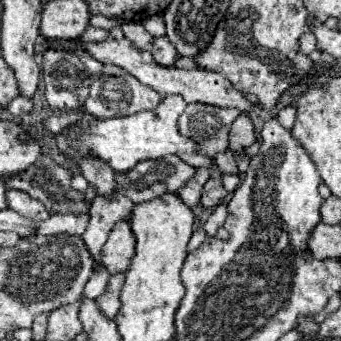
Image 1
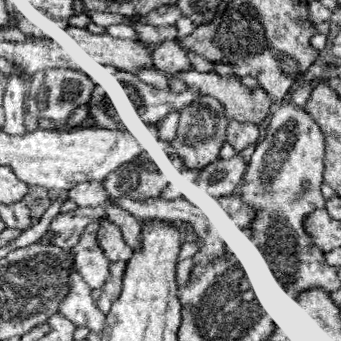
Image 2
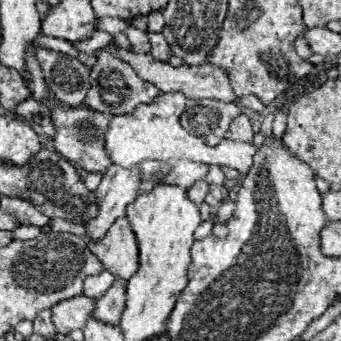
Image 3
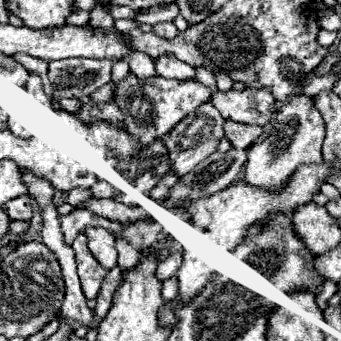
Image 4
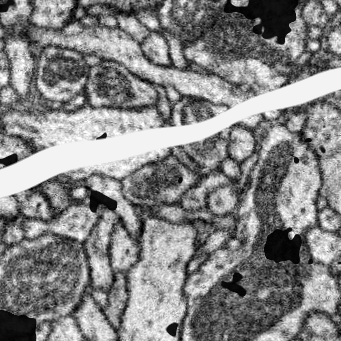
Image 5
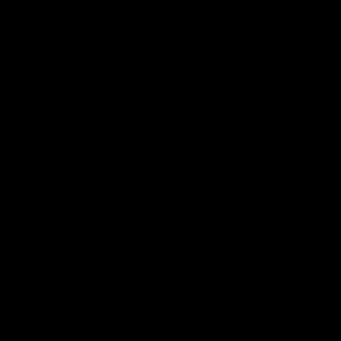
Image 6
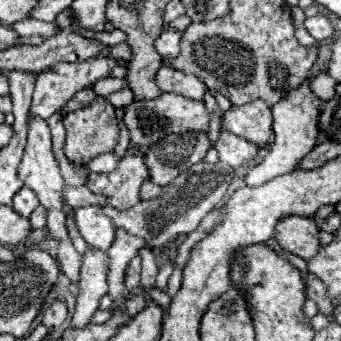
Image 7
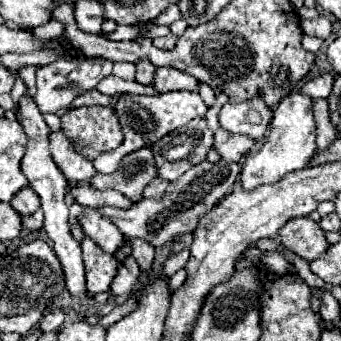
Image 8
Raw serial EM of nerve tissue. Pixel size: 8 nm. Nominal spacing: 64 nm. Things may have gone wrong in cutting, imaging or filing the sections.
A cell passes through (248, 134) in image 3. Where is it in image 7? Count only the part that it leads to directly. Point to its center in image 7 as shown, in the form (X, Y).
(235, 150)

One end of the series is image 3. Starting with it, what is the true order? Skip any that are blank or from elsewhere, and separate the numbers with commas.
3, 1, 5, 2, 4, 8, 7

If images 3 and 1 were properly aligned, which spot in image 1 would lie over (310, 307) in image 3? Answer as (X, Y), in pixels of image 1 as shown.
(304, 306)

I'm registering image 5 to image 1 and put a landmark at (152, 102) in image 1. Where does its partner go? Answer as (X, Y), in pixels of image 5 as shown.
(148, 92)

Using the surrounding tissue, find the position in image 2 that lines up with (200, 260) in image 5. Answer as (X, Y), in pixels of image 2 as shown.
(192, 254)

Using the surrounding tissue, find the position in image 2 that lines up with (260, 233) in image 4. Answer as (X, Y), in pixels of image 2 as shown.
(263, 236)

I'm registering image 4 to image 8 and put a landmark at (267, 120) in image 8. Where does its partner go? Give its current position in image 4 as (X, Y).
(275, 113)

